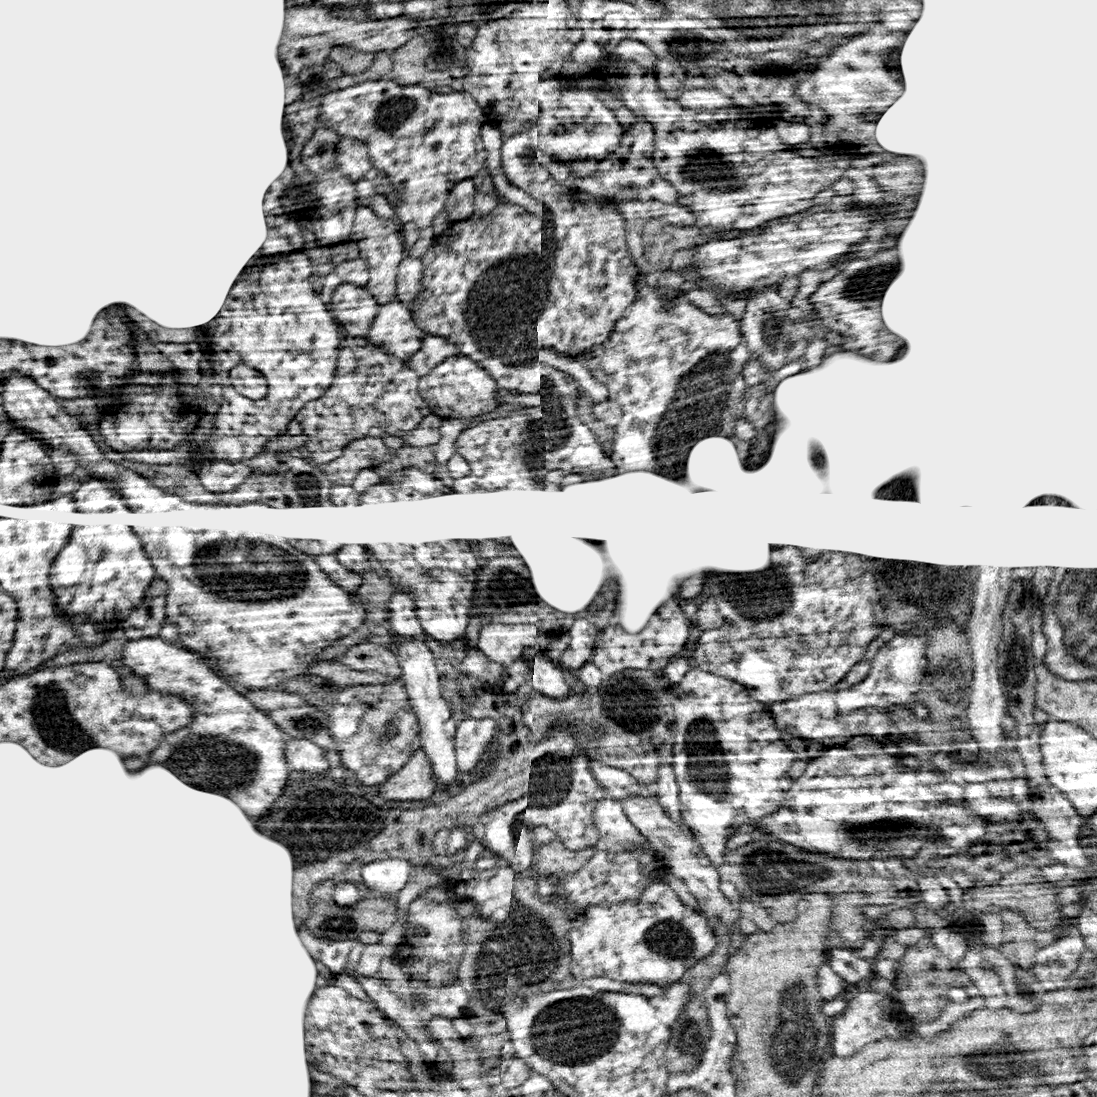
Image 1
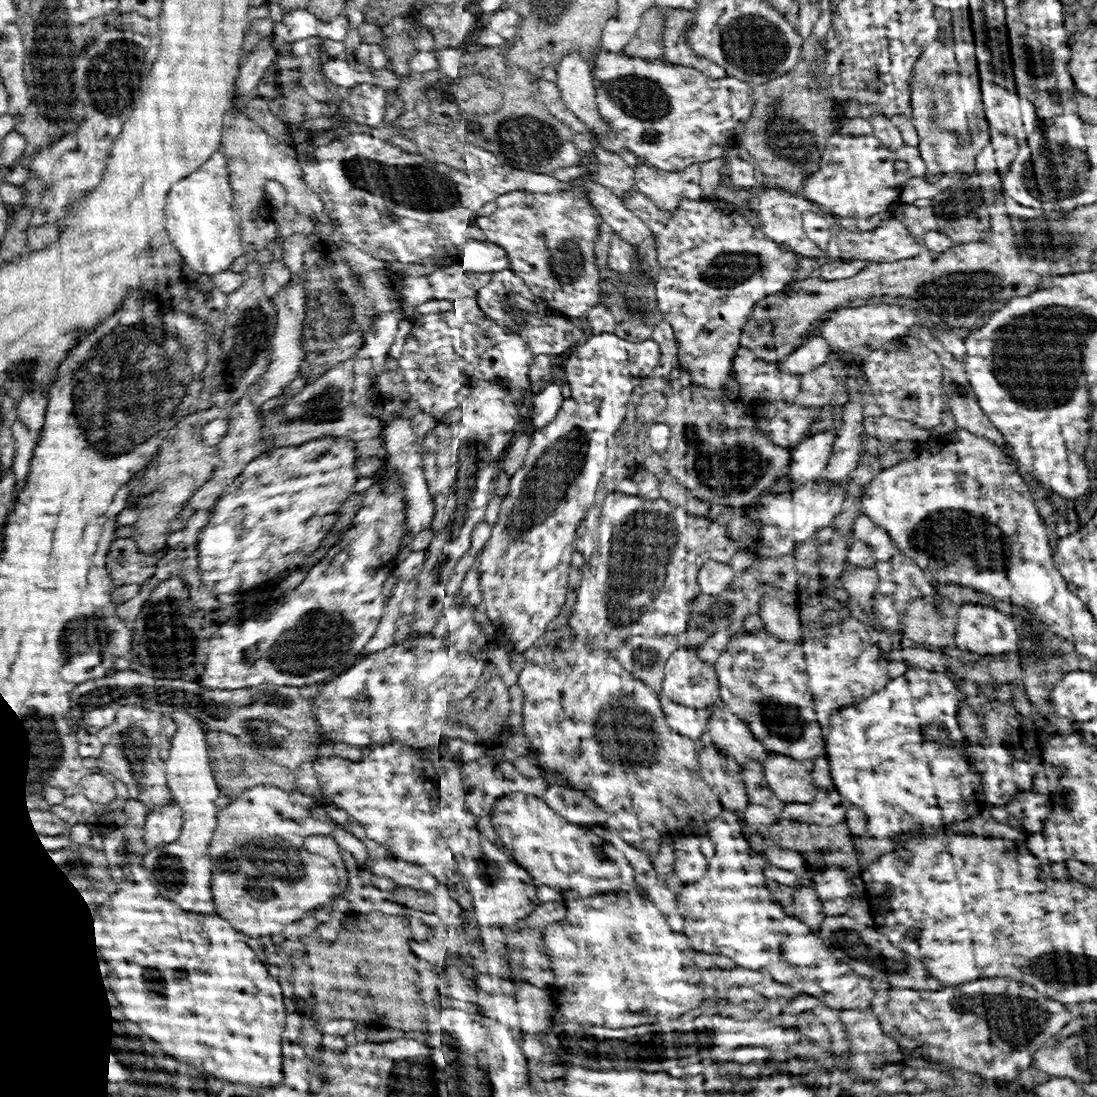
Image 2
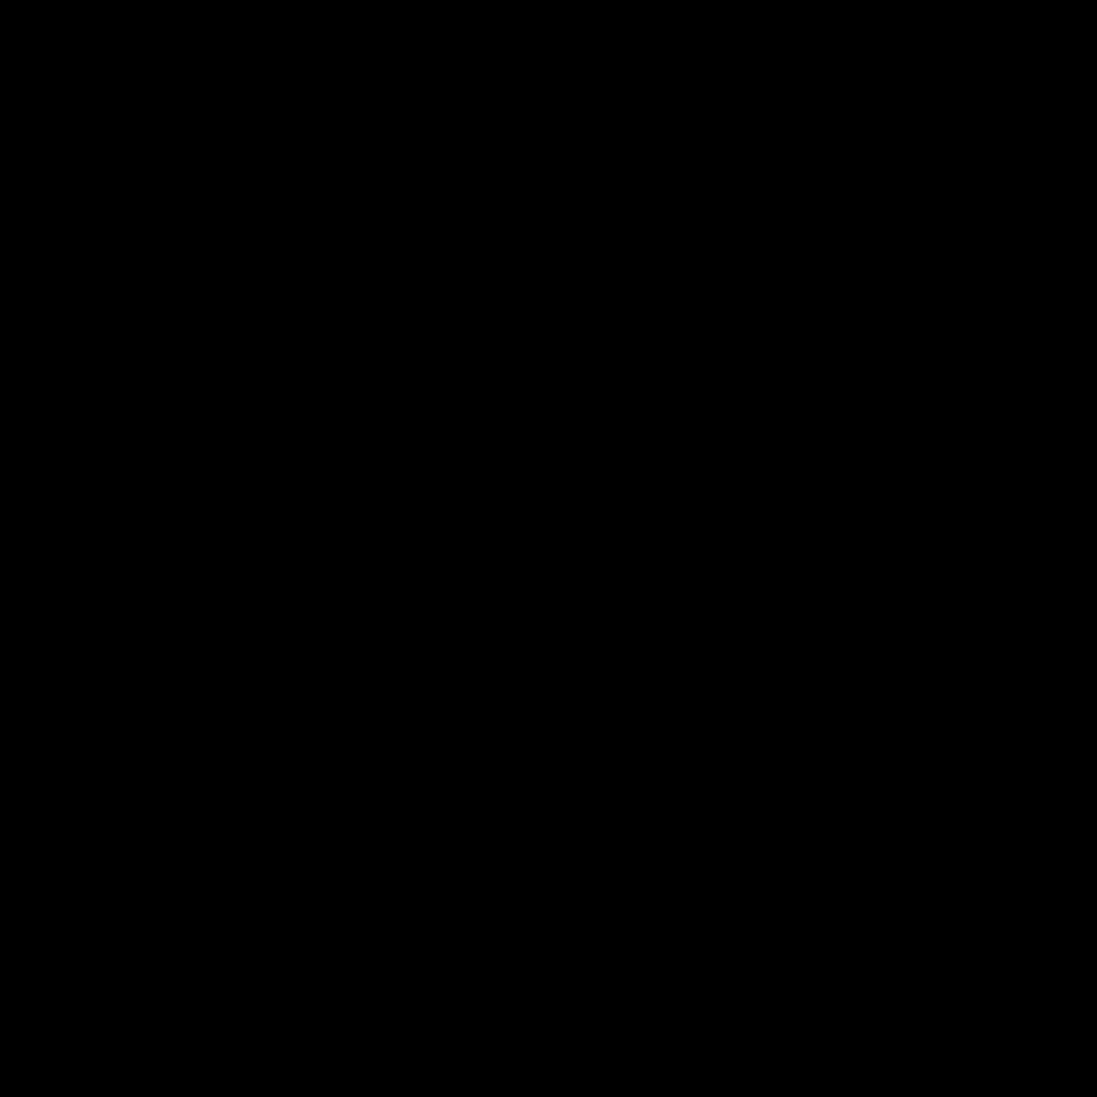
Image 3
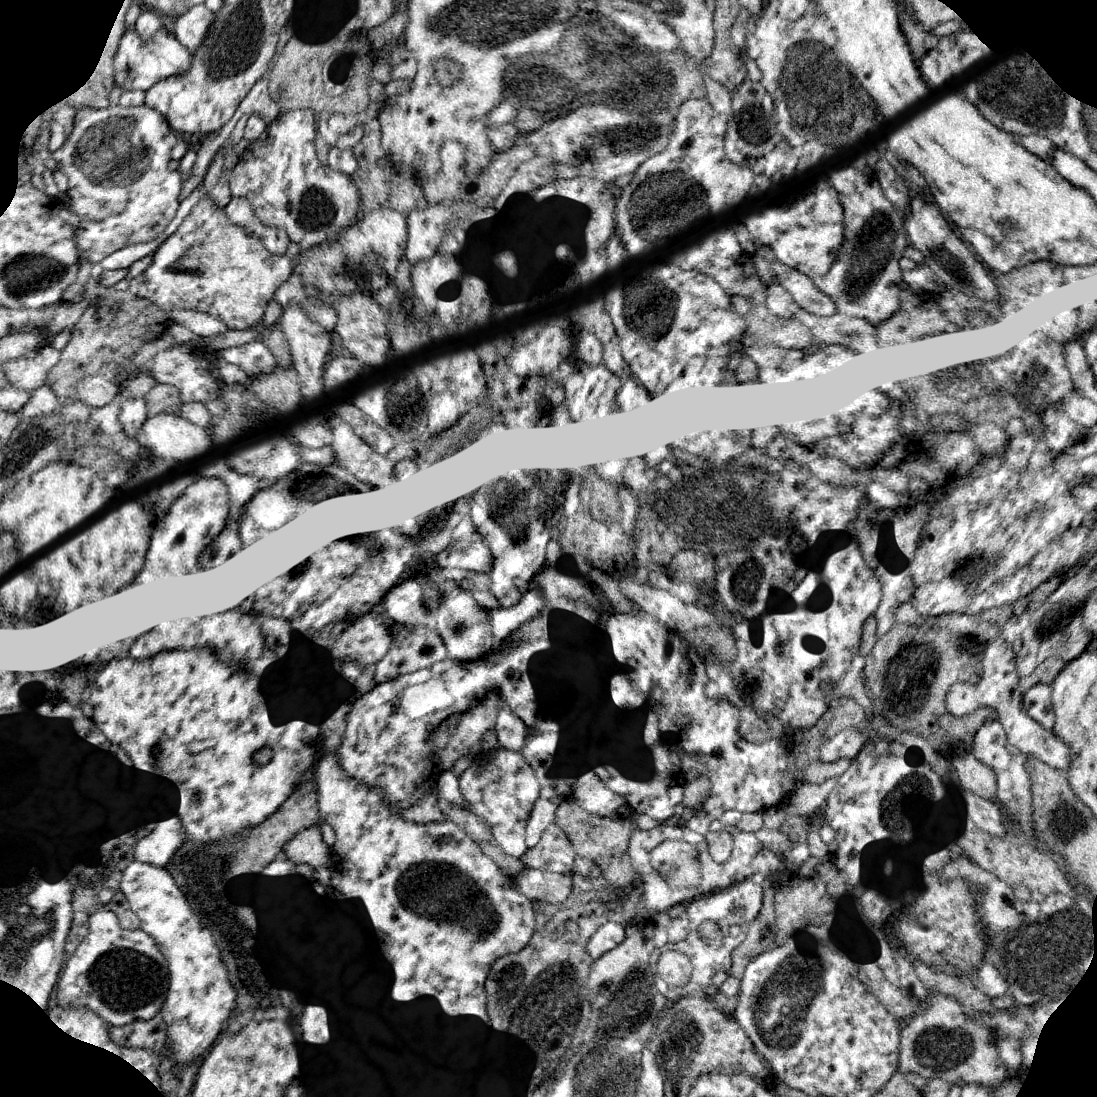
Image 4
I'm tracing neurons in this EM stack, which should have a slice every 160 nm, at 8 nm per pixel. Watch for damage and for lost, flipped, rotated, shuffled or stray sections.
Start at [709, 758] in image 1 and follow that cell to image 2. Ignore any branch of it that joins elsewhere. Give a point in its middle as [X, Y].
[547, 236]

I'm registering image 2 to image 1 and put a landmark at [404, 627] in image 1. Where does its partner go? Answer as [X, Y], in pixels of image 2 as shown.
[853, 463]

